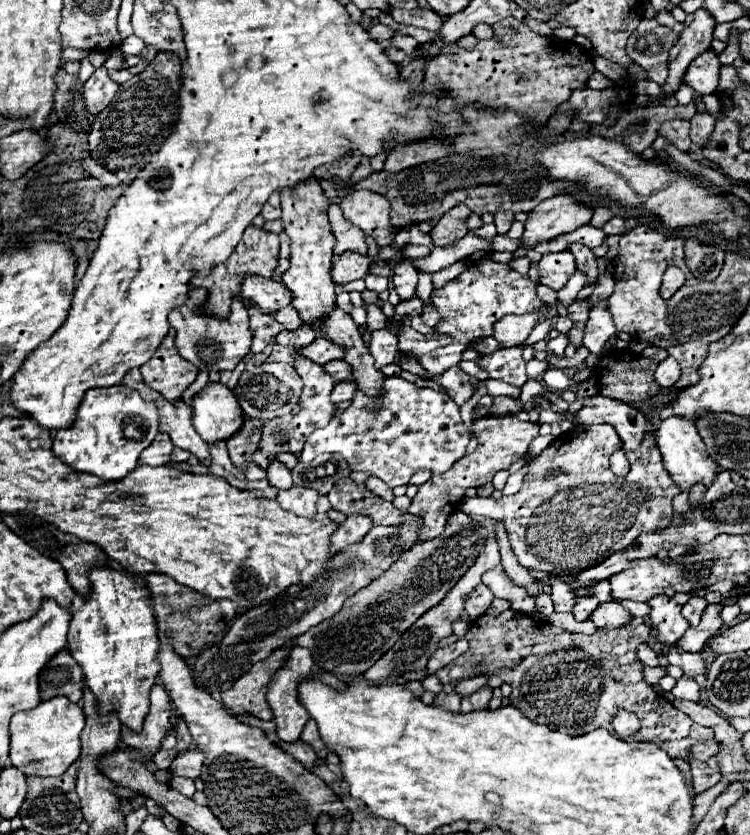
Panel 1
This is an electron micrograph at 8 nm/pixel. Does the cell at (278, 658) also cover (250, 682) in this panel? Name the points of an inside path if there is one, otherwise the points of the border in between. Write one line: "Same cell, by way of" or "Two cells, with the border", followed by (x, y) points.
Same cell, by way of (256, 685)

